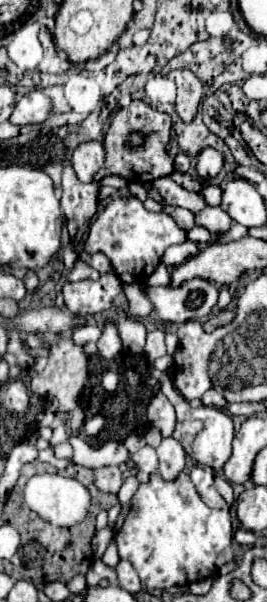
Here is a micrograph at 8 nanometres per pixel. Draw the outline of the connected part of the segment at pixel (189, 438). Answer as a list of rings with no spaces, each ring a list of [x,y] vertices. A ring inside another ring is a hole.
[[[185,398],[169,400],[175,406],[177,412],[177,426],[173,432],[173,438],[185,446],[189,454],[199,456],[199,464],[211,466],[213,470],[221,470],[223,464],[231,456],[231,442],[233,442],[233,420],[215,406],[199,406],[191,408]]]

